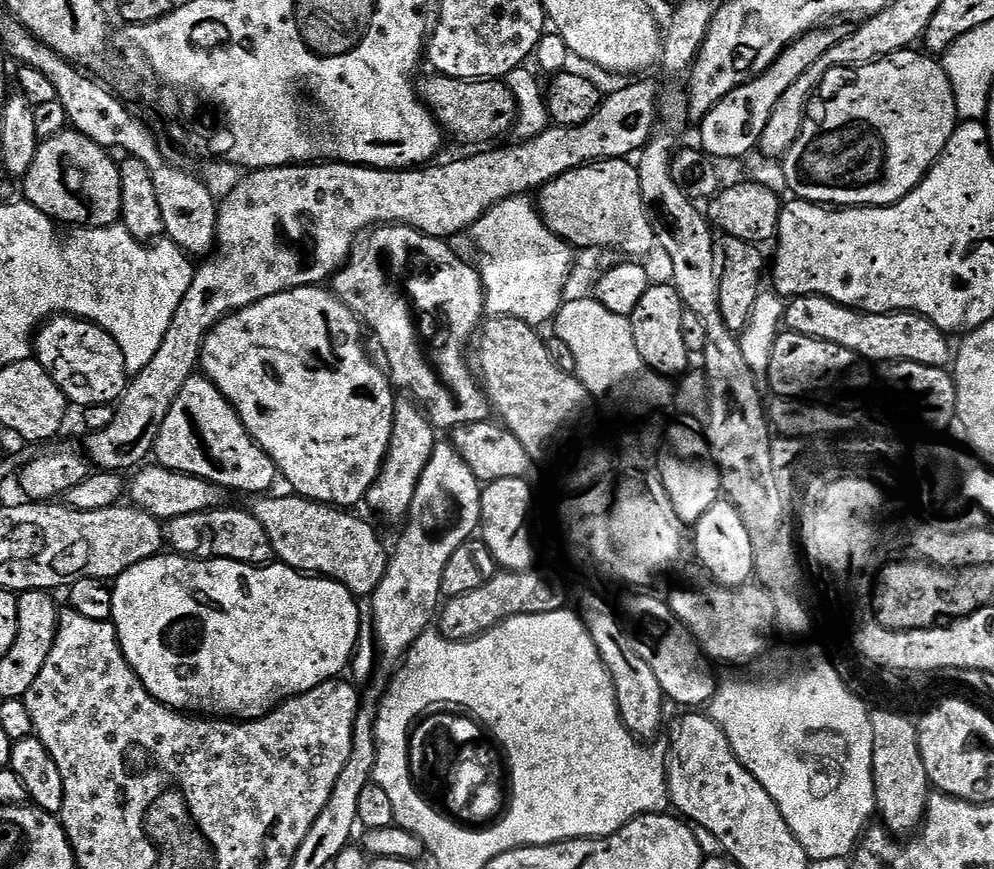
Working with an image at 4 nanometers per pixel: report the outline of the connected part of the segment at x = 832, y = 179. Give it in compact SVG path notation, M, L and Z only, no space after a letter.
M905 50L895 52L889 56L884 56L881 60L875 60L869 64L861 64L855 69L852 80L848 80L828 101L824 104L824 109L820 112L820 117L809 115L804 121L802 130L798 134L796 141L792 143L787 154L782 157L782 167L785 174L787 191L795 199L808 200L811 204L822 204L825 206L871 206L874 208L884 208L887 204L896 204L906 194L910 194L920 185L925 174L936 163L936 159L944 152L946 142L954 134L958 123L956 115L956 103L954 102L954 90L950 86L950 78L946 74L943 63L923 51Z

